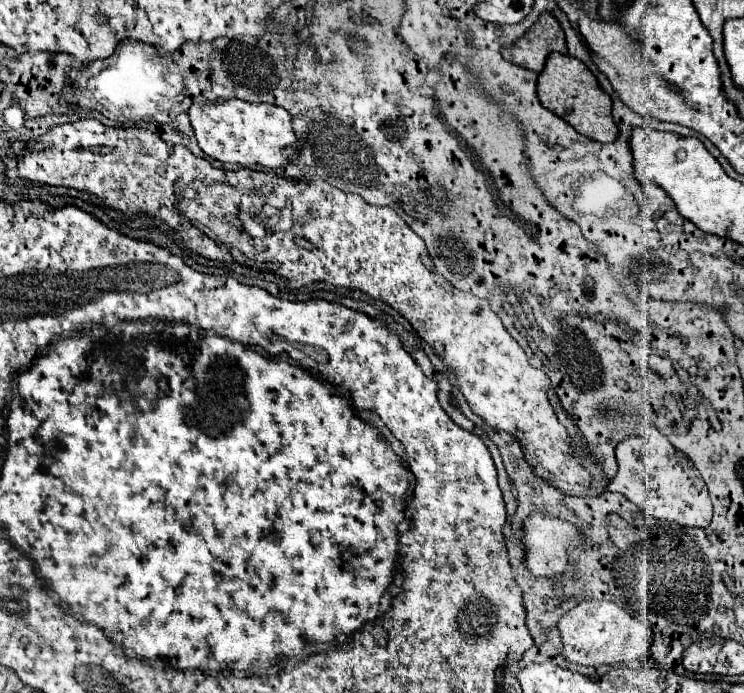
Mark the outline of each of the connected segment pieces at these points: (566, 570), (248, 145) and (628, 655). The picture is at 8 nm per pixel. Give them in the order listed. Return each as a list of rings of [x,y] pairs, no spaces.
[[[533,514],[527,522],[525,522],[525,536],[523,542],[527,546],[527,568],[535,574],[535,576],[557,576],[557,574],[571,574],[571,564],[567,562],[567,546],[579,546],[581,534],[577,532],[575,526],[559,520],[559,518],[551,518],[551,516],[543,516],[543,514]]]
[[[231,98],[231,100],[217,100],[215,104],[207,102],[207,106],[191,106],[189,118],[193,124],[195,136],[199,140],[199,148],[207,156],[223,164],[241,164],[241,166],[261,164],[265,168],[287,166],[289,160],[279,160],[279,156],[271,156],[271,140],[277,142],[277,138],[281,138],[279,148],[297,150],[297,138],[291,128],[291,116],[281,106],[273,106],[265,102],[253,104],[253,102],[239,100],[239,98]]]
[[[591,600],[581,602],[571,608],[559,620],[559,632],[563,640],[561,656],[567,662],[585,664],[585,666],[601,666],[601,664],[621,664],[641,658],[653,644],[653,630],[629,616],[615,602],[607,600]]]

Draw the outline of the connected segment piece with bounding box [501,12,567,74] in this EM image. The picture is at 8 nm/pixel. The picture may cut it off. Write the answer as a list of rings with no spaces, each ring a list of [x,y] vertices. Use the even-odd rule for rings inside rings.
[[[541,12],[533,28],[529,28],[515,44],[501,50],[505,60],[529,68],[537,74],[543,70],[551,52],[567,54],[567,44],[559,22],[549,12]]]

